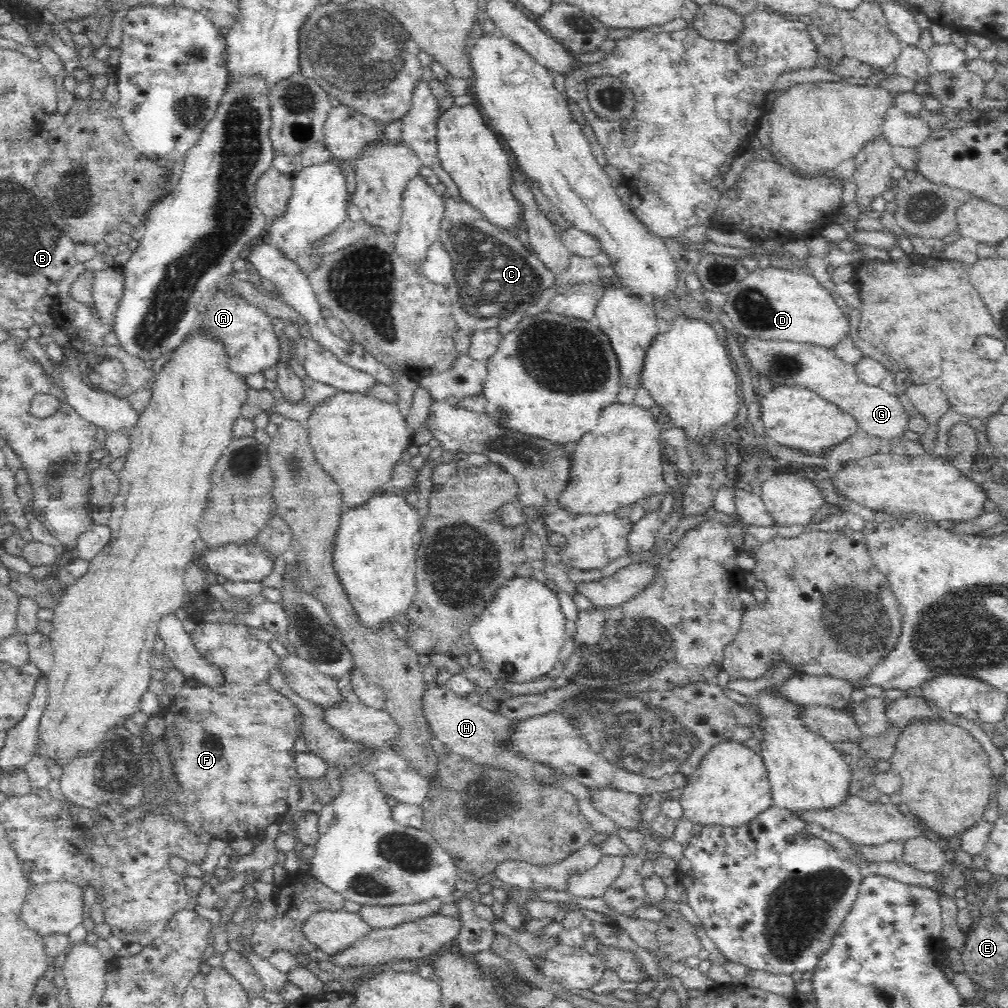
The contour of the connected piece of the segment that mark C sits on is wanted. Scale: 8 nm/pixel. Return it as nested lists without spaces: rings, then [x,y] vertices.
[[[443,197],[443,201],[444,212],[439,224],[439,241],[453,260],[456,275],[448,285],[447,292],[451,297],[454,319],[460,329],[466,332],[498,329],[500,322],[510,314],[524,312],[529,306],[536,306],[544,290],[554,285],[555,275],[542,265],[533,251],[528,251],[518,239],[508,237],[506,233],[499,233],[498,229],[494,229],[494,226],[482,217],[478,209],[470,206],[462,198]]]

